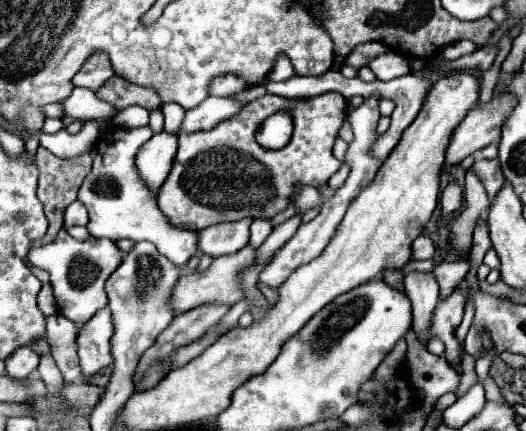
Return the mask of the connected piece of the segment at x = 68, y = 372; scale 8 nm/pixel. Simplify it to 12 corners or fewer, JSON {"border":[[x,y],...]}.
{"border":[[47,316],[47,342],[65,382],[79,380],[77,328]]}

